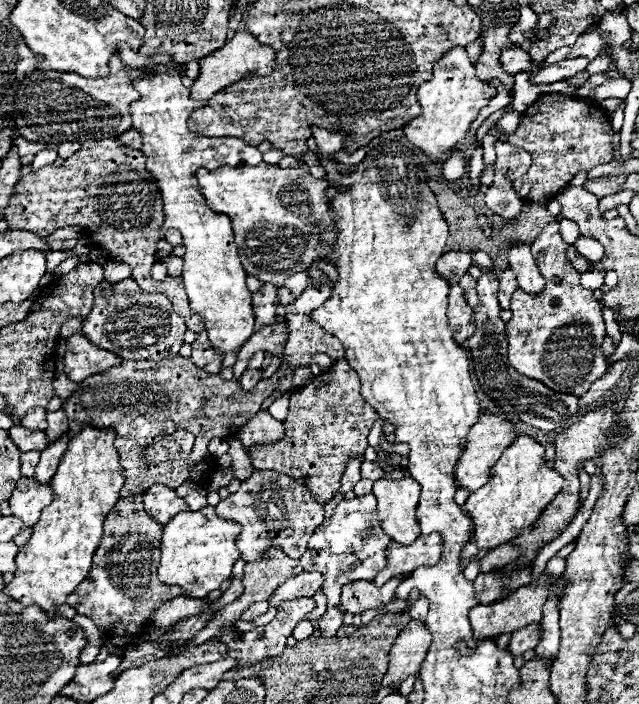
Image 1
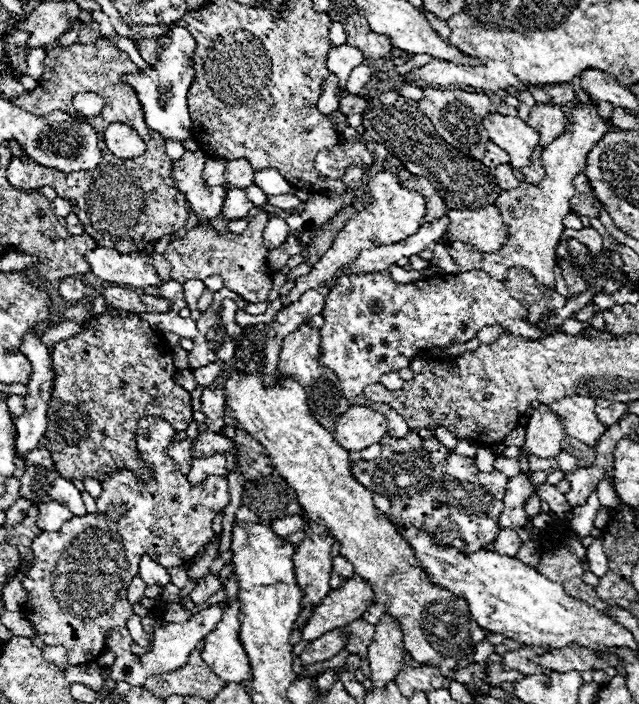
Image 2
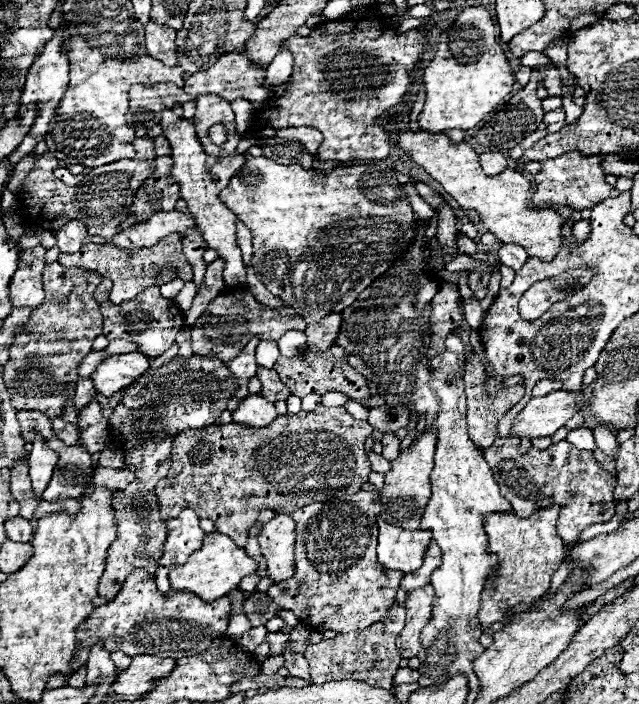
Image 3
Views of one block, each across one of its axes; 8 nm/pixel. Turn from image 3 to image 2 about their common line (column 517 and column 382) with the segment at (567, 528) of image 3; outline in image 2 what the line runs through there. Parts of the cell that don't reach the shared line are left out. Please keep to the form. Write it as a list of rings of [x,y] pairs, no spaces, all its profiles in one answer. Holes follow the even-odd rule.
[[[410,430],[404,438],[384,436],[380,440],[382,454],[376,460],[358,460],[352,462],[352,474],[362,486],[374,492],[376,508],[388,516],[394,524],[412,524],[418,530],[426,530],[436,534],[436,542],[440,546],[450,544],[452,540],[464,540],[468,550],[480,550],[488,542],[494,542],[498,534],[498,518],[502,512],[502,498],[506,494],[508,478],[500,472],[484,474],[476,468],[474,458],[466,458],[454,454],[446,446],[442,446],[430,432]]]

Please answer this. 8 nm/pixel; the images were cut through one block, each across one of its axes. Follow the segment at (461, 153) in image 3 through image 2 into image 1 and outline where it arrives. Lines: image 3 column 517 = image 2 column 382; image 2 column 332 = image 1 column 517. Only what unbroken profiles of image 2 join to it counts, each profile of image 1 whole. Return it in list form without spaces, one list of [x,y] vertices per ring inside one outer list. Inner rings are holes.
[[[512,244],[508,250],[508,260],[510,260],[510,268],[516,272],[518,278],[518,286],[528,292],[528,294],[538,294],[540,290],[544,290],[544,278],[538,272],[536,260],[530,252],[530,244]]]

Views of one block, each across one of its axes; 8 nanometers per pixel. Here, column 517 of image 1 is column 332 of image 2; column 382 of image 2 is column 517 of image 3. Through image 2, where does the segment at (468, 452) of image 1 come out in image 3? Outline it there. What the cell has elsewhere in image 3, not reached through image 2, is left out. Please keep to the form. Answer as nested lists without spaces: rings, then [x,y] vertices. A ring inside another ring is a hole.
[[[554,390],[546,396],[532,398],[528,406],[516,416],[512,426],[512,436],[518,438],[546,438],[560,430],[566,420],[586,406],[586,396],[582,392]]]

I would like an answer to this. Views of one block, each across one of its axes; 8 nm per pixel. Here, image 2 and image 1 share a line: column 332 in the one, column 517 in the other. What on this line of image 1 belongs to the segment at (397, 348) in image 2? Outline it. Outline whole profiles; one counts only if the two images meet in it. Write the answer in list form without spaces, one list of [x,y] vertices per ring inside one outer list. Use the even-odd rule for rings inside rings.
[[[544,228],[538,238],[532,242],[532,254],[538,262],[538,268],[542,270],[542,276],[546,278],[546,286],[539,294],[529,295],[518,288],[510,300],[512,320],[506,324],[506,342],[508,342],[508,364],[518,370],[522,376],[538,380],[546,384],[548,388],[564,394],[576,394],[582,396],[588,392],[594,380],[598,380],[608,364],[602,354],[602,342],[606,336],[604,318],[600,304],[592,296],[590,290],[580,286],[580,274],[570,260],[566,258],[566,250],[570,244],[566,242],[550,242],[550,228]]]

